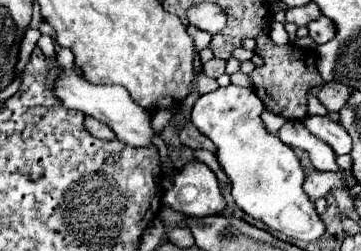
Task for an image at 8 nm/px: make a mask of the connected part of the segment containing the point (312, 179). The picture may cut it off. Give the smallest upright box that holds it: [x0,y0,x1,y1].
[303,171,345,203]

